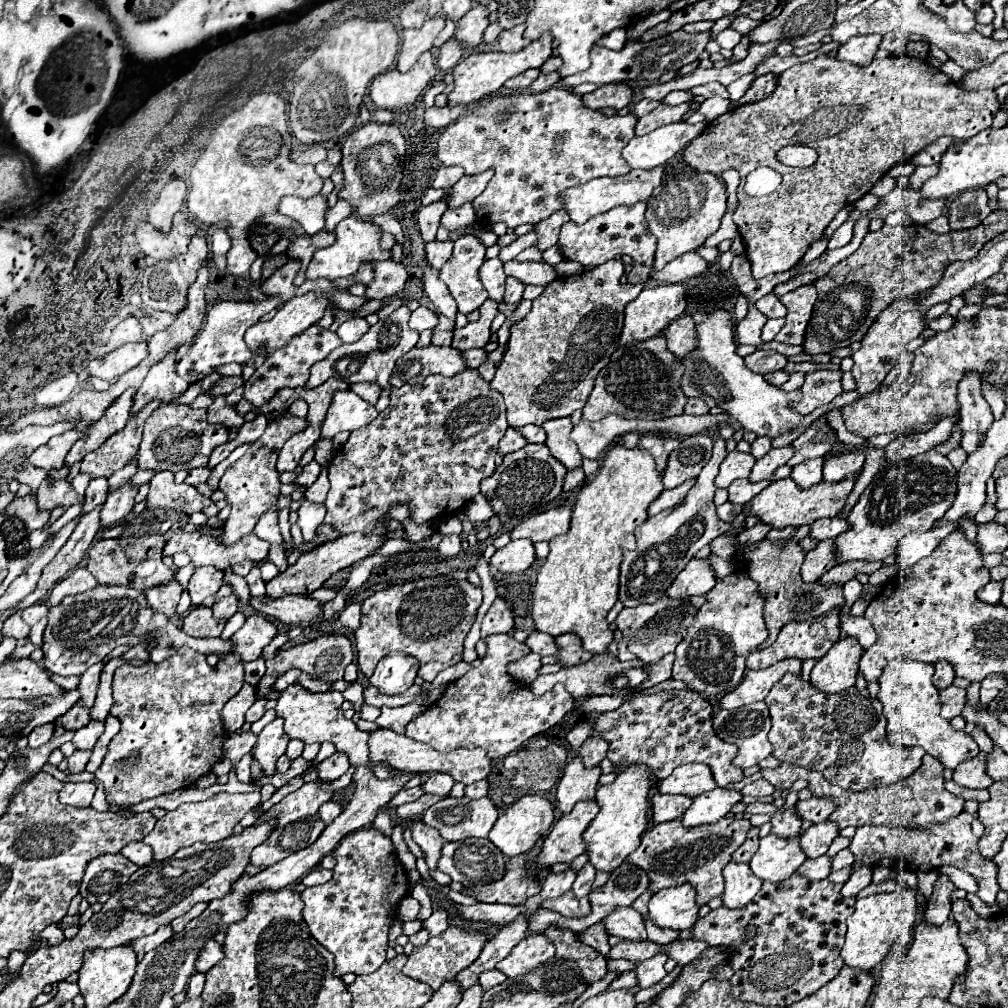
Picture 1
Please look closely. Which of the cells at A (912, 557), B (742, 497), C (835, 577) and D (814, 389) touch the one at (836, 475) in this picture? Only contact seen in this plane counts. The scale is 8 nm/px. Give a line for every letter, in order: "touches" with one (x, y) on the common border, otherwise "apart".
A: apart
B: apart
C: apart
D: apart

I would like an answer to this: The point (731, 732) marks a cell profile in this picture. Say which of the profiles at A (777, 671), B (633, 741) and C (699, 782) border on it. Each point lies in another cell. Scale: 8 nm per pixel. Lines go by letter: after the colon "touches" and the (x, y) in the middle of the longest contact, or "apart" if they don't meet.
A: touches (743, 704)
B: touches (726, 741)
C: apart

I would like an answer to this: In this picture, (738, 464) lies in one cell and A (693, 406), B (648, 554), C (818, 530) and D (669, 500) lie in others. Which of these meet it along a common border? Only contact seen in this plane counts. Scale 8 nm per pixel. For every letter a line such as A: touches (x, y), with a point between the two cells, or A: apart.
A: apart
B: touches (718, 470)
C: apart
D: apart

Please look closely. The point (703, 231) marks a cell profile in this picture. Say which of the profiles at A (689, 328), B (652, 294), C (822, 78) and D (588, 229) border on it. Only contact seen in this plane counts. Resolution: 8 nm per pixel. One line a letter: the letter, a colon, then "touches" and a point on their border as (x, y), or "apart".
A: apart
B: apart
C: touches (709, 173)
D: touches (653, 235)

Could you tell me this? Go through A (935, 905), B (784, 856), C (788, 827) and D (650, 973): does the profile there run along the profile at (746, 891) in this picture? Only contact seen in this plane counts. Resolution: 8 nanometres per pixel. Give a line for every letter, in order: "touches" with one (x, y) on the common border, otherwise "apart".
A: apart
B: touches (754, 873)
C: apart
D: apart

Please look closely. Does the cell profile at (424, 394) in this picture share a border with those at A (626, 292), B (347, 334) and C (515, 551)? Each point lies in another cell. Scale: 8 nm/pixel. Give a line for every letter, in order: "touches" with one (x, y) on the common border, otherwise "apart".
A: touches (503, 402)
B: apart
C: apart

